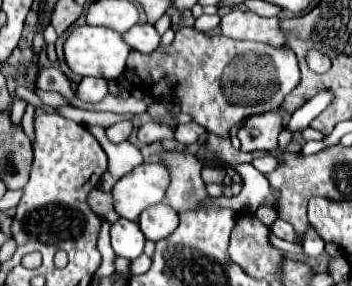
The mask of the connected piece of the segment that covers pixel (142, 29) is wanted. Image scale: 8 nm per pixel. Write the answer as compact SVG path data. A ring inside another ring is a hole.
M144 23L144 25L134 25L128 33L122 35L124 41L140 51L140 53L152 53L154 49L158 49L160 45L160 33L150 25L150 23Z

